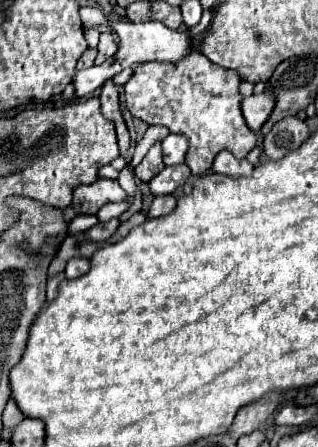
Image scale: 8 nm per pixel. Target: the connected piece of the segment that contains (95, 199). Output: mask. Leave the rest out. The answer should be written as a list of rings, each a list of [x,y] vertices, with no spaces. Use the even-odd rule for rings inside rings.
[[[99,178],[99,180],[93,182],[93,184],[77,186],[77,188],[75,188],[71,206],[69,206],[67,210],[63,210],[63,220],[65,220],[67,224],[71,224],[71,220],[73,220],[77,214],[97,214],[103,204],[121,202],[121,200],[125,200],[125,198],[127,198],[127,194],[125,194],[125,190],[119,186],[117,180]]]

